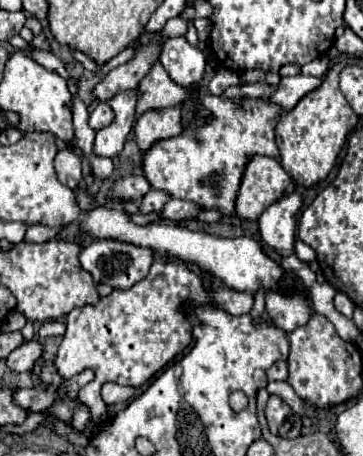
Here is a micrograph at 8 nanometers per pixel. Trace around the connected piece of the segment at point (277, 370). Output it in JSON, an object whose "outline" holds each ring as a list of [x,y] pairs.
{"outline":[[[276,361],[276,365],[272,365],[268,371],[268,381],[286,381],[286,377],[288,377],[286,361]]]}

